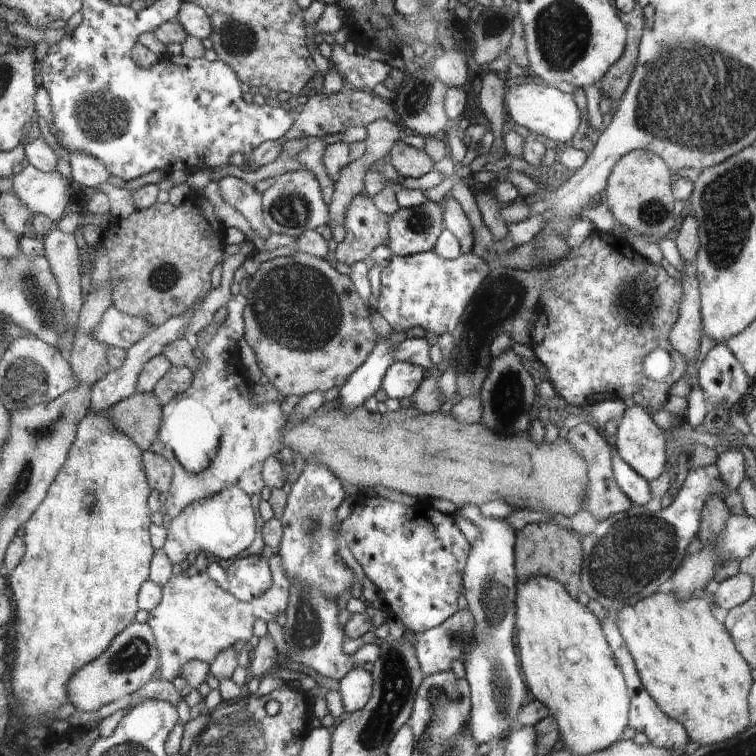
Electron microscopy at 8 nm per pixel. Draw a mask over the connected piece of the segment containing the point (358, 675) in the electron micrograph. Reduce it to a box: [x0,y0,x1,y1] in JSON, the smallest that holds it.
[338,666,373,713]

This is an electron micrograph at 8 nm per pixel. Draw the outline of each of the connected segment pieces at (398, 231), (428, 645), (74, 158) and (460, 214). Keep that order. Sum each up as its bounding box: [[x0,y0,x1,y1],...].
[[387,200,442,256],[414,608,477,676],[69,151,114,189],[440,192,475,254]]

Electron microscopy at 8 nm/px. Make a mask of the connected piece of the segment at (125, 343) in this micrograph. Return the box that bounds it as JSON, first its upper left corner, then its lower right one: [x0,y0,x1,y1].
[95,304,152,351]

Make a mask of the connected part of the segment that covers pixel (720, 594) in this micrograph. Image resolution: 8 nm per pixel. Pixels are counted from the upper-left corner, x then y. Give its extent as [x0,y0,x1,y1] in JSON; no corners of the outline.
[708,573,753,612]

